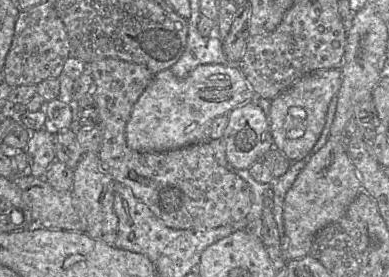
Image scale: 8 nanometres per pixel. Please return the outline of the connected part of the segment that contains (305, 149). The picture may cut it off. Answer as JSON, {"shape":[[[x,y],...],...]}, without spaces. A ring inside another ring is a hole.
{"shape":[[[340,69],[315,70],[294,84],[270,102],[269,126],[273,147],[291,162],[309,158],[326,121],[328,105],[336,97],[341,85]]]}

